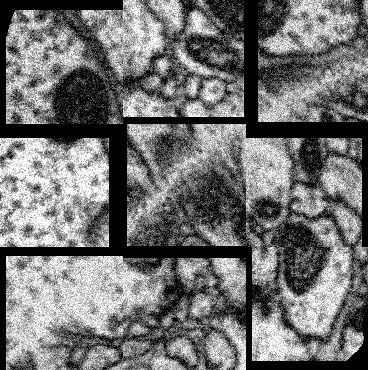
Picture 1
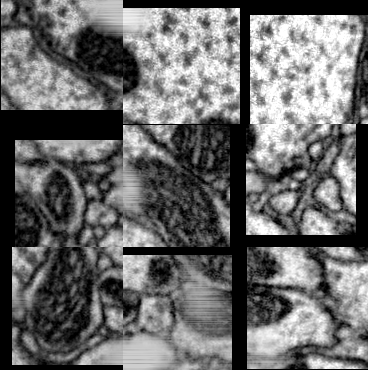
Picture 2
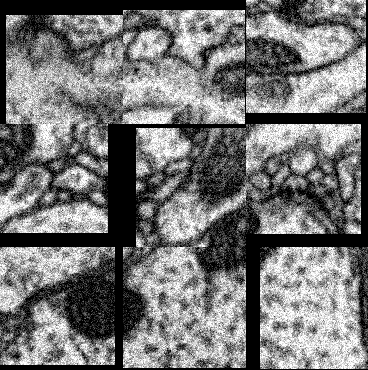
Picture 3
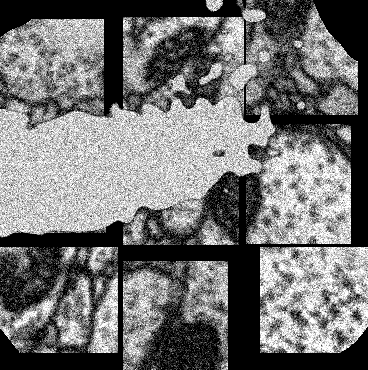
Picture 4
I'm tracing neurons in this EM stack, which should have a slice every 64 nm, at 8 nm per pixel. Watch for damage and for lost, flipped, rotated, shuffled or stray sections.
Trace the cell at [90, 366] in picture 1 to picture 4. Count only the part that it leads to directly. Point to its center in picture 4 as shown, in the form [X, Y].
[338, 102]

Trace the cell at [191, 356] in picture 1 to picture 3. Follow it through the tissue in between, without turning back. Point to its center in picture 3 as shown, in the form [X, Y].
[344, 172]

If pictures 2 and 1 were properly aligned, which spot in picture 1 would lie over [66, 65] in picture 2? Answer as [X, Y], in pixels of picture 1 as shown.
[105, 61]

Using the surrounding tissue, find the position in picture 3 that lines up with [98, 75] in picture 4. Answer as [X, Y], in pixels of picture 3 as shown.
[212, 53]

